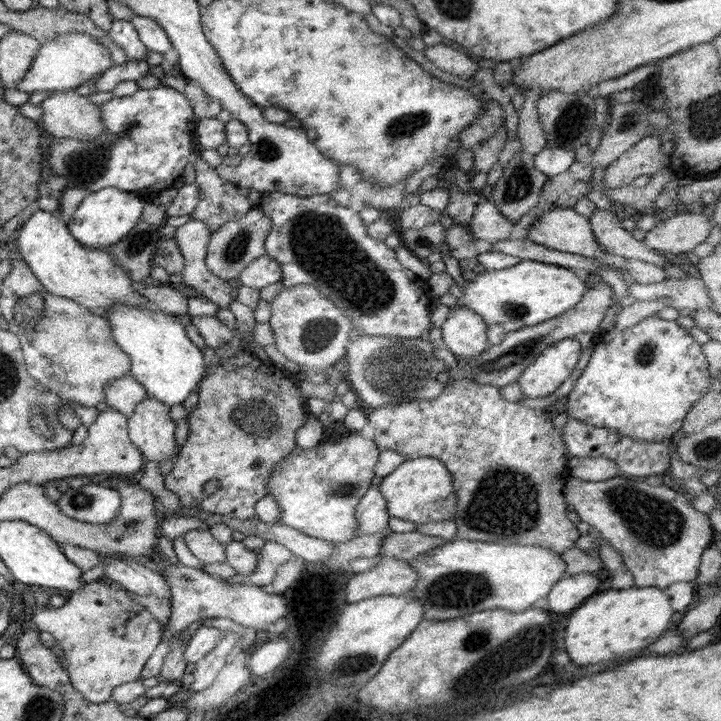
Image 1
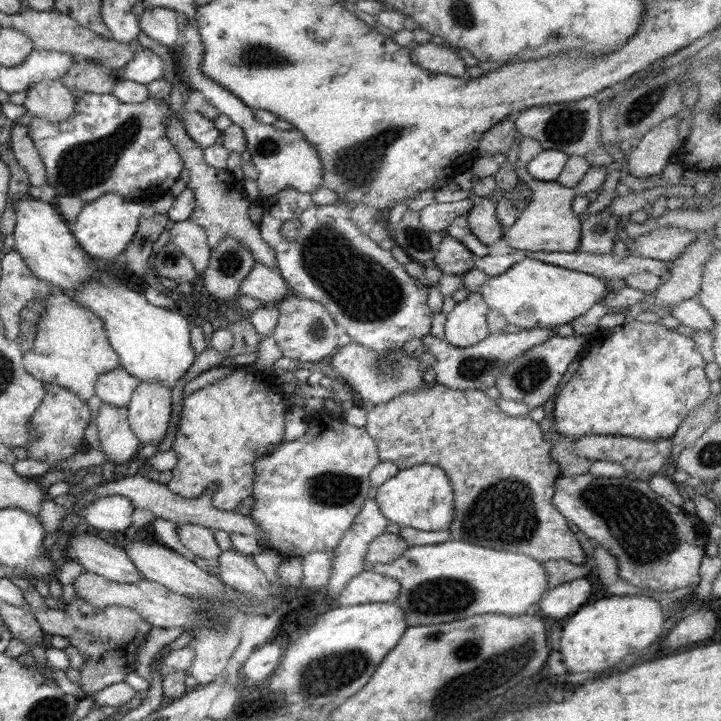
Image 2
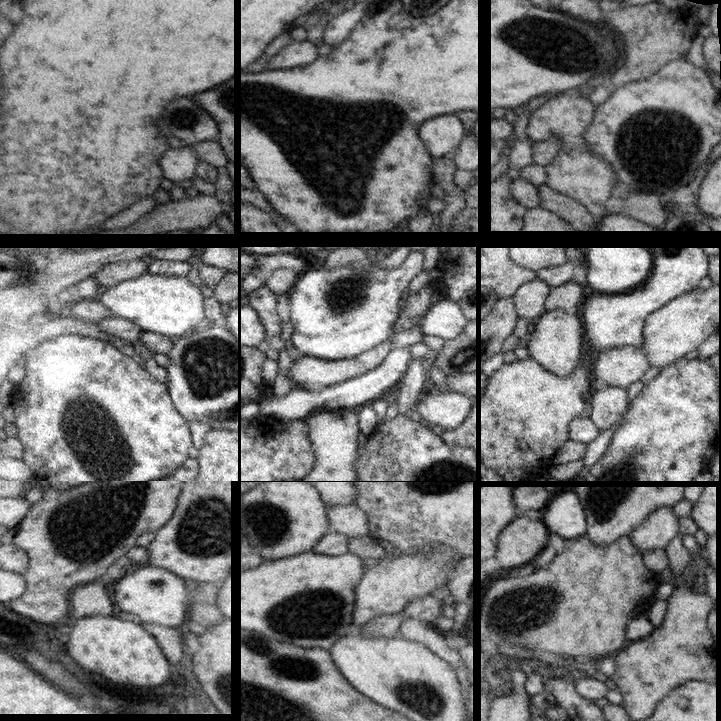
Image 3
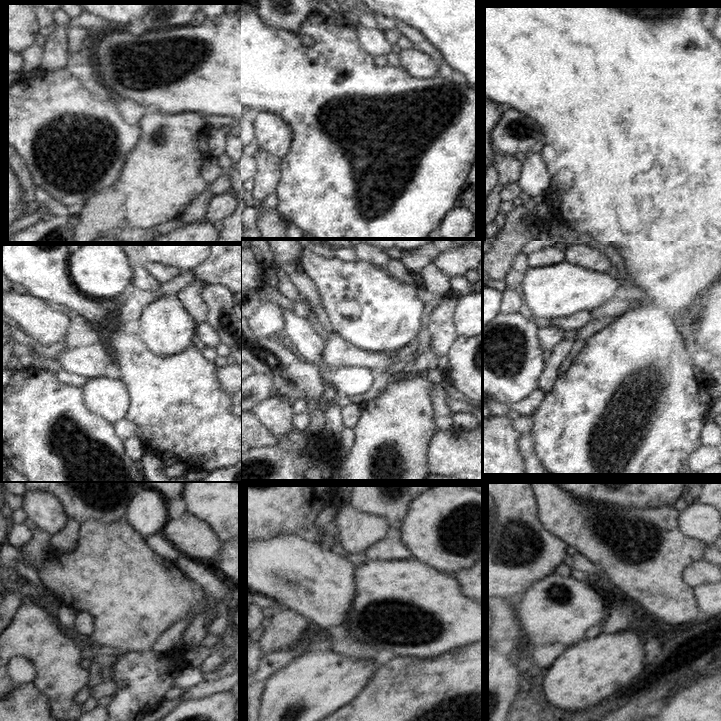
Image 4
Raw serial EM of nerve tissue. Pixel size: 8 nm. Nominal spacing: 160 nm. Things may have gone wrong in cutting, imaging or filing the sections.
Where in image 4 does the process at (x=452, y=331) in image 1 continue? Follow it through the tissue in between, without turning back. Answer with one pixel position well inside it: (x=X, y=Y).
(x=476, y=311)

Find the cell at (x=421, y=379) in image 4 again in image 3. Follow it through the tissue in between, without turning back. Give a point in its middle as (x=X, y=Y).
(x=334, y=434)

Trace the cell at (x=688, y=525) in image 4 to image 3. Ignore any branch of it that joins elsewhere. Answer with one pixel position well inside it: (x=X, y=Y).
(x=7, y=513)

